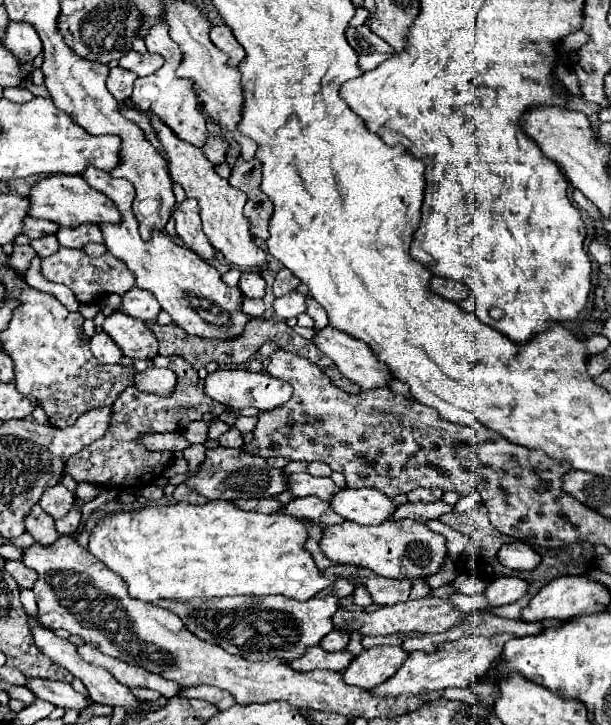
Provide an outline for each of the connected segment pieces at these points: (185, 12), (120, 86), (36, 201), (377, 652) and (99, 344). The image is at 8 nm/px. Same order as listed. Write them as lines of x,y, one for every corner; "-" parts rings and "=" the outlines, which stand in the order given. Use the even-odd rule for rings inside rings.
170,2
164,16
162,16
168,24
170,24
170,36
174,42
180,44
182,52
184,52
184,60
180,64
180,68
176,70
176,74
180,78
190,78
194,82
196,94
204,106
204,110
222,126
230,128
234,134
234,140
240,144
242,148
242,158
250,160
254,158
256,152
256,142
252,142
250,138
242,136
236,130
236,122
240,120
240,108
242,108
242,88
240,88
240,72
238,68
230,68
226,66
228,56
224,52
220,52
208,38
208,30
210,30
210,22
202,16
202,12
188,4
188,2
=
116,66
116,68
110,70
108,90
110,90
110,94
112,94
118,102
122,102
124,98
128,98
128,96
132,94
132,84
134,84
134,80
136,80
136,74
134,74
134,72
128,72
128,70
=
46,176
32,184
28,200
30,200
28,216
50,220
60,226
74,228
84,222
92,222
92,224
120,222
120,212
112,204
112,200
108,196
104,196
102,192
94,190
92,186
88,186
88,182
82,176
=
374,646
362,650
360,656
352,658
352,664
342,672
342,678
350,686
378,686
396,672
406,660
406,652
398,646
=
98,332
92,340
90,340
90,348
92,348
92,354
104,362
104,364
118,364
120,358
122,358
122,352
120,348
114,344
114,340
110,340
108,334
104,332

